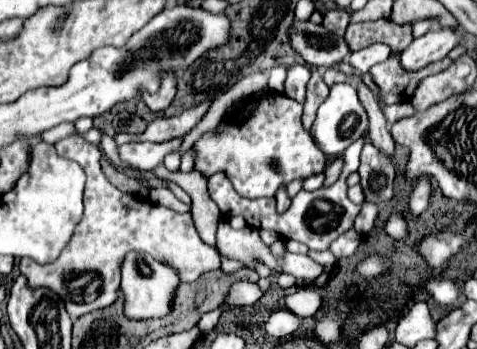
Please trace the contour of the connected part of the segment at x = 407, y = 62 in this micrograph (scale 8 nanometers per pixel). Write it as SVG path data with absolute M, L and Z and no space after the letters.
M433 29L433 31L425 33L423 37L415 39L399 55L399 63L403 69L419 71L419 69L423 69L423 65L441 61L459 43L461 43L459 29Z

